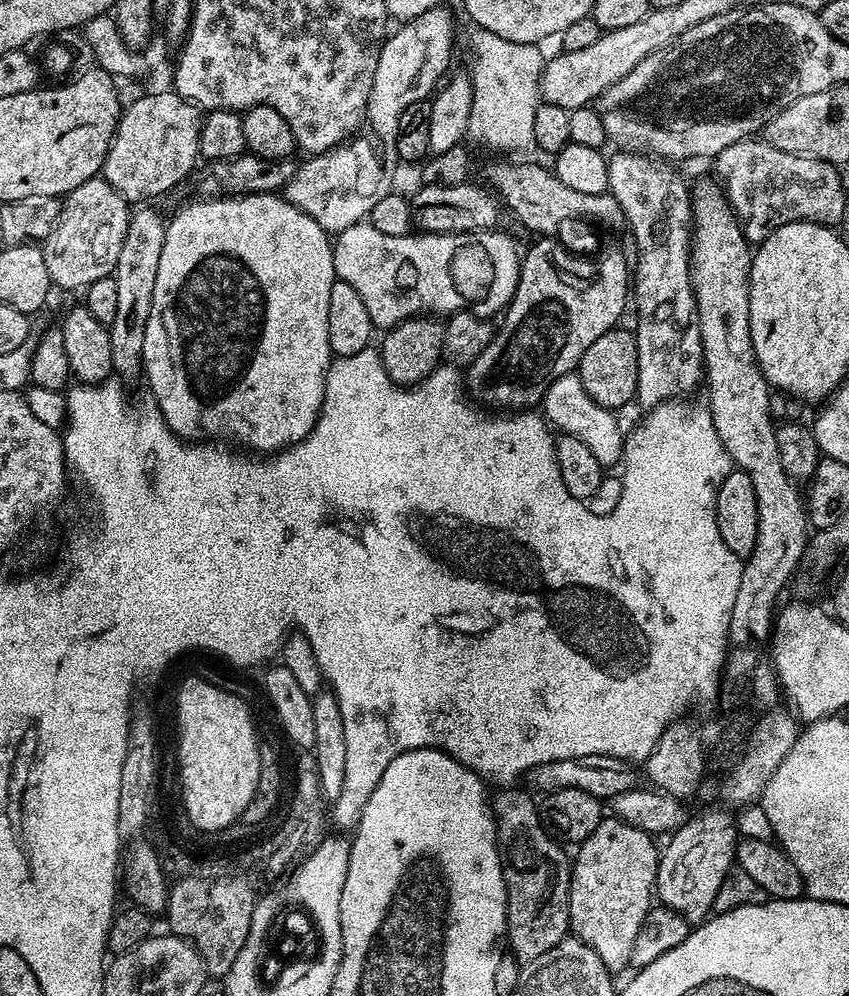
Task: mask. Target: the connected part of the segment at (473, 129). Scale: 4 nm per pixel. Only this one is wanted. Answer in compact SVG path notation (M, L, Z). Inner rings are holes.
M483 30L473 31L472 48L476 51L476 61L472 64L470 79L472 81L472 105L470 106L470 122L468 136L478 143L493 148L493 153L504 154L508 148L508 140L534 141L534 114L542 103L540 98L540 74L546 63L537 45L510 42L506 38L498 38L498 34L490 34Z

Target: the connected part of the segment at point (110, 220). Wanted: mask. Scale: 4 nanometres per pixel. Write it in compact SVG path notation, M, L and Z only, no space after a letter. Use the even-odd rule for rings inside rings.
M103 178L82 182L60 205L60 217L54 230L42 242L46 270L53 285L59 288L89 288L98 278L111 276L126 238L130 215L129 201L118 194Z

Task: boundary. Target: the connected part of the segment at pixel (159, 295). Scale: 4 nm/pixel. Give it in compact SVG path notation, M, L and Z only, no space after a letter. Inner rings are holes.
M254 192L254 193L251 193L251 194L228 194L228 195L225 195L225 196L224 196L224 197L223 197L223 198L216 198L216 199L220 199L220 200L200 200L200 201L198 201L198 202L197 202L197 204L188 204L188 205L186 205L186 206L185 206L185 208L184 208L184 209L182 209L182 210L181 210L181 212L180 212L180 213L178 213L178 214L177 214L177 216L176 216L176 217L174 217L174 218L173 218L173 220L172 220L172 217L171 217L171 219L169 219L169 220L168 220L168 221L167 221L167 225L168 225L168 229L167 229L167 230L166 230L166 242L165 242L165 243L164 243L164 245L163 245L163 246L162 246L162 258L161 258L161 260L159 260L159 262L158 262L158 278L157 278L157 279L156 279L156 281L155 281L155 282L154 282L154 302L153 302L153 303L152 303L152 305L151 305L151 306L150 306L150 322L146 322L146 342L145 342L145 343L144 343L144 367L143 367L143 369L142 369L142 372L143 372L143 375L144 375L144 376L145 376L145 377L146 377L146 376L147 376L147 375L148 375L148 388L149 388L149 390L150 390L150 391L152 391L152 392L149 392L149 393L150 393L150 396L151 396L151 399L153 399L153 400L155 400L155 402L156 402L156 404L157 404L157 405L158 405L158 407L160 407L160 413L161 413L161 414L162 414L162 418L163 418L163 419L164 419L164 421L165 421L165 422L167 422L167 424L168 424L168 425L169 425L169 426L170 426L170 430L171 430L171 431L172 431L172 433L174 433L174 435L176 435L176 436L178 436L178 437L180 437L180 439L181 439L181 440L183 440L183 441L185 441L185 442L232 442L232 441L228 441L228 440L236 440L236 439L240 439L240 440L241 440L241 442L242 442L242 443L244 443L244 444L245 444L245 445L244 445L244 444L241 444L241 445L243 445L243 447L244 447L244 448L245 448L245 449L248 449L248 450L251 450L251 451L252 451L252 452L253 452L253 453L256 453L256 454L275 454L275 453L277 453L277 452L279 452L279 451L281 451L281 450L283 450L283 449L286 449L286 448L289 448L289 446L290 446L290 445L292 445L292 444L296 444L296 443L297 443L297 442L299 442L299 441L300 441L300 440L305 440L305 439L306 439L306 438L307 438L307 437L308 437L308 435L309 435L309 434L310 434L310 430L314 430L314 426L315 426L315 425L316 425L316 419L318 419L318 418L319 418L319 416L320 416L320 407L321 407L321 406L322 406L322 402L323 402L323 401L324 401L324 387L325 387L325 386L326 386L326 378L327 378L327 377L328 377L328 368L329 368L329 367L330 367L330 365L331 365L331 364L332 364L332 361L333 361L333 359L334 359L334 357L333 357L333 354L332 354L332 347L331 347L331 346L330 346L330 286L331 286L331 285L332 285L332 284L333 284L333 283L334 283L334 281L336 281L336 280L337 280L337 278L336 278L336 271L335 271L335 270L334 270L334 258L333 258L333 257L332 257L332 246L333 246L333 241L332 241L332 240L331 240L331 239L330 239L330 236L329 236L329 233L327 233L327 232L325 232L325 230L324 230L324 229L323 229L323 228L322 228L322 226L320 226L320 225L319 225L319 224L318 224L318 222L316 222L316 221L315 221L315 219L314 219L314 218L312 218L312 217L311 217L311 216L310 216L310 214L306 214L306 213L304 213L304 212L303 212L303 211L302 211L302 210L300 210L300 209L298 209L298 208L296 208L296 207L295 207L295 206L294 206L294 205L292 205L292 204L291 204L291 202L290 202L290 201L288 201L288 200L286 200L286 199L284 199L284 197L283 197L283 195L280 195L280 194L273 194L273 193L271 193L271 192Z

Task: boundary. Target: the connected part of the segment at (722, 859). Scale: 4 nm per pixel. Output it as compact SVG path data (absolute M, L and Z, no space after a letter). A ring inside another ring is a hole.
M708 812L705 816L693 815L687 827L680 828L667 837L668 845L663 845L660 852L660 865L656 871L654 885L655 895L659 903L666 908L672 908L682 918L689 922L700 922L713 911L712 903L718 894L718 886L722 886L722 878L734 866L738 833L735 827L730 826L730 816L724 812Z

